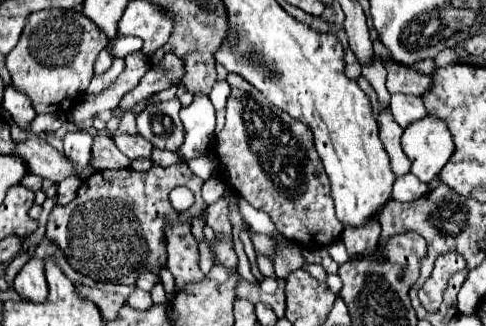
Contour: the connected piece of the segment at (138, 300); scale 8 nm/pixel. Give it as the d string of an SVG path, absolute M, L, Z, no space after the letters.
M130 295L126 301L134 309L148 309L152 305L152 297L150 295Z

